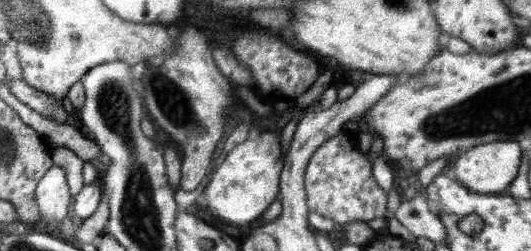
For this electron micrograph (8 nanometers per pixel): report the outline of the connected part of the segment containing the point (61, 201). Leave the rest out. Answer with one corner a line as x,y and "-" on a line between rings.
55,164
35,187
35,200
41,219
53,234
60,234
60,225
71,211
73,197
68,190
64,169

